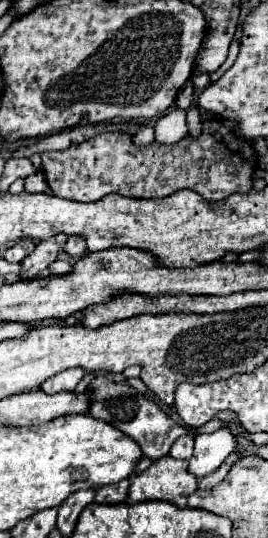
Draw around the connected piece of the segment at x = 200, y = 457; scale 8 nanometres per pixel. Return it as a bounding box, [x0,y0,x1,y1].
[188,428,236,478]

